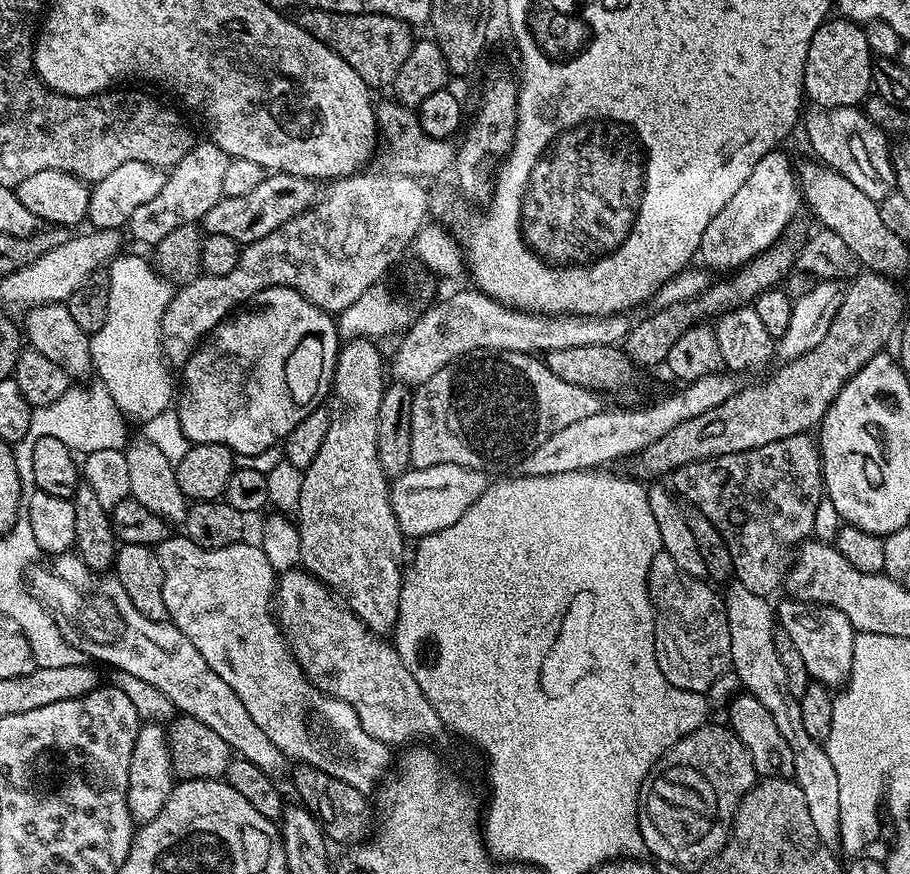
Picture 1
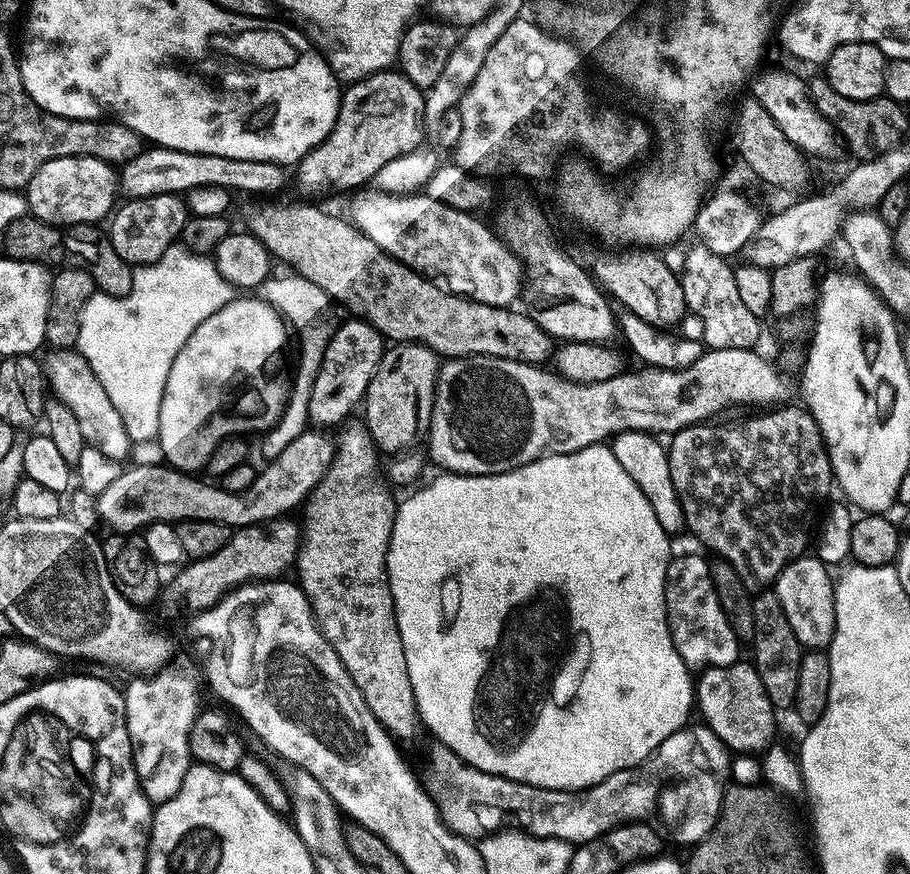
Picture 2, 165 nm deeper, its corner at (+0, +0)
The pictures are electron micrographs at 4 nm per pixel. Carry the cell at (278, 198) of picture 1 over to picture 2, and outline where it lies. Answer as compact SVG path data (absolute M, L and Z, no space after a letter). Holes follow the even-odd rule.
M385 70L382 72L375 72L373 76L366 76L362 80L349 83L343 89L340 100L340 113L336 119L336 125L331 134L321 142L314 150L310 150L305 154L300 163L295 165L294 172L296 172L296 184L304 192L309 192L309 197L320 198L316 196L324 196L327 192L348 192L351 188L360 188L364 183L375 181L378 170L382 170L382 166L386 166L386 162L394 162L394 158L402 158L402 154L410 154L417 151L421 147L420 144L424 140L424 120L426 121L426 109L424 106L425 93L418 86L414 86L414 82L410 82L410 78L406 78L404 73L399 70Z

